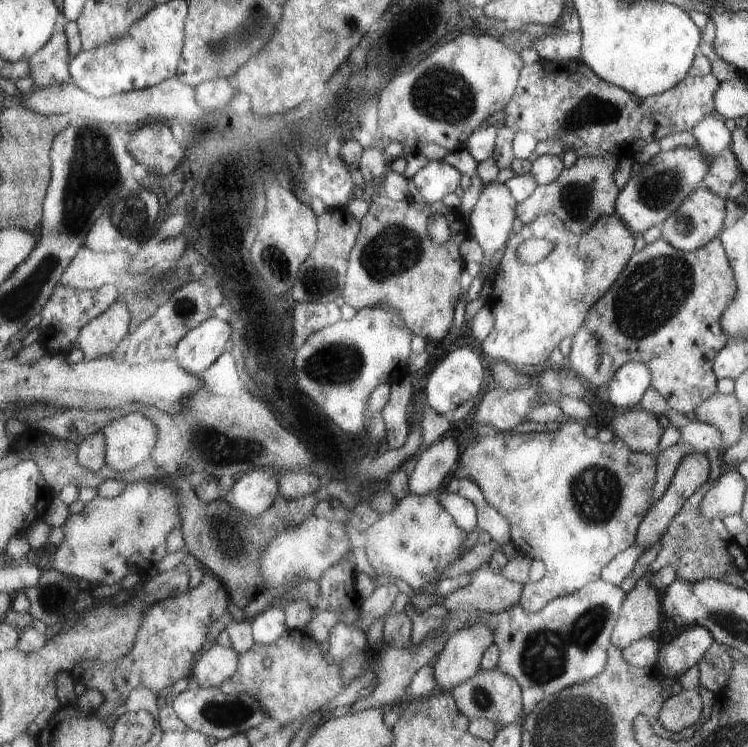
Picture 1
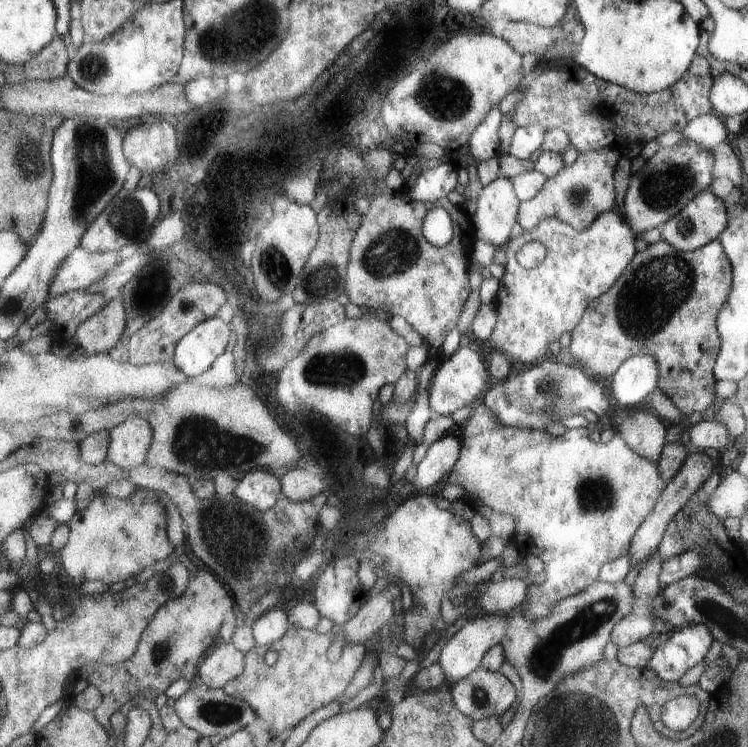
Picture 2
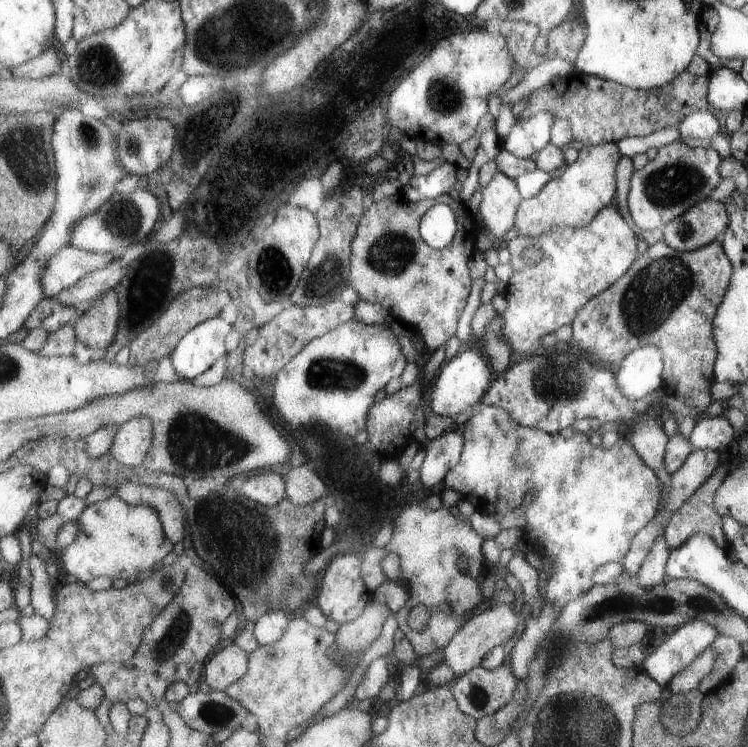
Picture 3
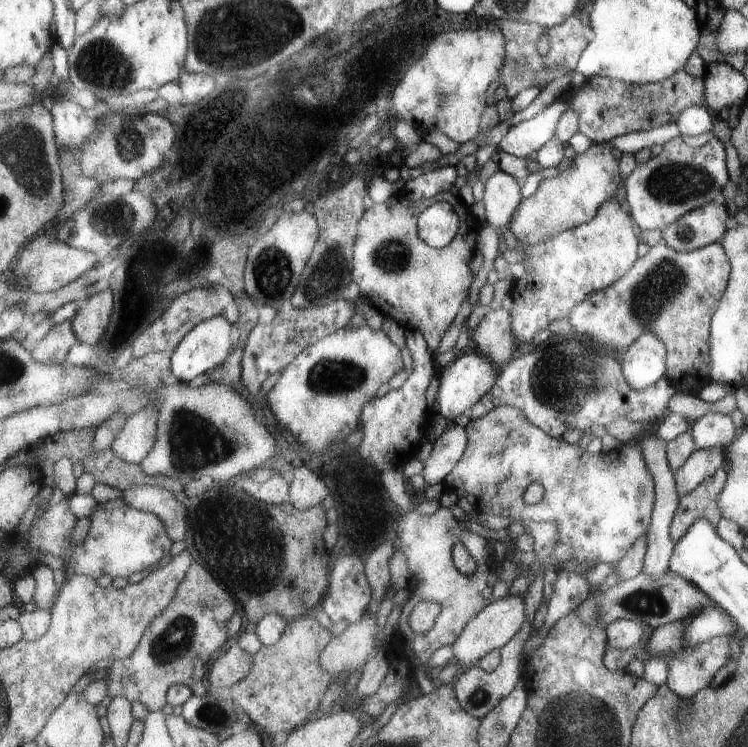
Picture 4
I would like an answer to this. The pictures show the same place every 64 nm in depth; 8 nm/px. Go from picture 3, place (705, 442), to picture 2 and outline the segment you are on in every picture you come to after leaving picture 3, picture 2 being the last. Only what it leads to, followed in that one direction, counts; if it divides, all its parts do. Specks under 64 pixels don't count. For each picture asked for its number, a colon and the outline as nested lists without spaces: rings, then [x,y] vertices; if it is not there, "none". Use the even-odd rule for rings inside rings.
2: [[[699,420],[697,424],[689,426],[685,434],[693,448],[699,448],[699,452],[707,452],[711,456],[721,454],[729,442],[727,428],[715,420]]]

